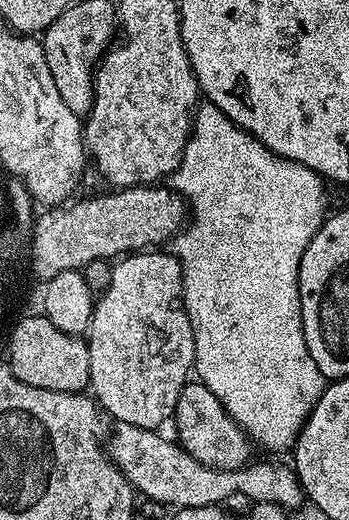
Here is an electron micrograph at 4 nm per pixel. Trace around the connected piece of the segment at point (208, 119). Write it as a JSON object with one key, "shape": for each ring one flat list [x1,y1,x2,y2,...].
{"shape":[[205,101,193,113,193,130,189,133,189,140,185,142,181,164,171,176,171,187,185,200,191,212,191,218,184,224,183,229,173,236,171,251,181,262,181,298,185,301,185,312,191,321,191,329,195,333,193,371,196,378,203,385,207,385,207,389,211,389,215,397,219,397,225,412,244,429,245,434,256,446,258,443,259,446,266,447,269,451,281,451,284,447,285,450,292,448,297,441,297,434,309,420,311,409,315,409,319,397,325,392,327,386,325,375,319,373,319,365,311,361,311,353,305,344,299,285,297,284,303,253,307,245,311,245,311,237,315,237,315,233,325,222,327,212,330,210,329,195,325,192,326,180,316,175,311,169,307,169,307,165,290,159,282,159,280,155,267,149,267,145,263,145,251,133,247,133,242,127,232,123,214,103]]}

